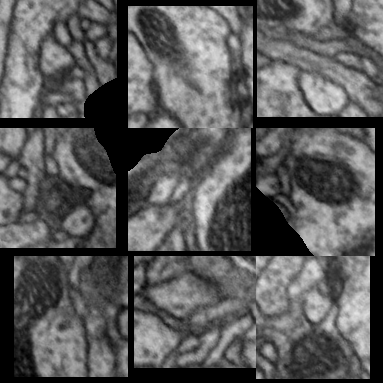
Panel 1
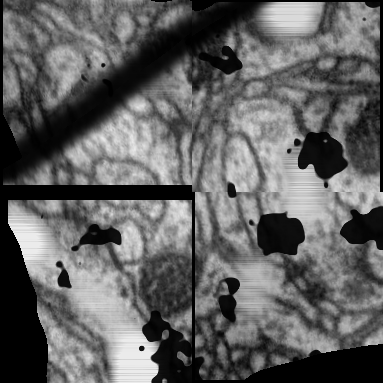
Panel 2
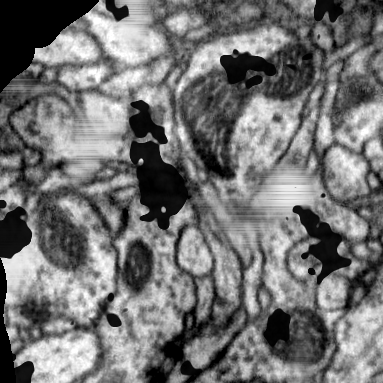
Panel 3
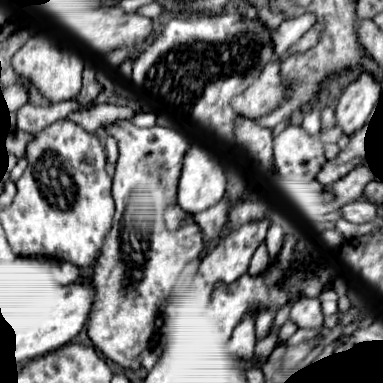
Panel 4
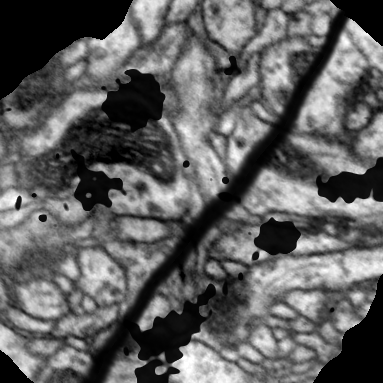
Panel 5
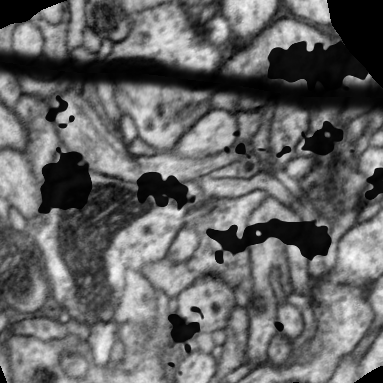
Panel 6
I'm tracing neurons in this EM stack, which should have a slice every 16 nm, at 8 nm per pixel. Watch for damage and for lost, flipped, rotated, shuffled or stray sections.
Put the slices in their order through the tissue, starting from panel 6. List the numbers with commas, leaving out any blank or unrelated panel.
6, 4, 5, 1, 3, 2

